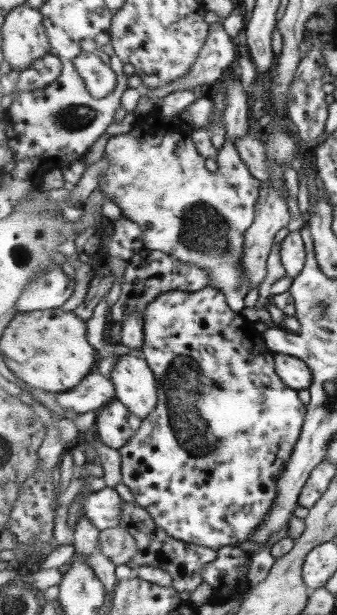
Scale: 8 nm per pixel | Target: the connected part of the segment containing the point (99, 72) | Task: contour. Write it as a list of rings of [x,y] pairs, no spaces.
[[[95,52],[82,54],[74,61],[92,96],[99,99],[110,96],[110,92],[116,88],[116,74],[109,64],[104,64]]]

